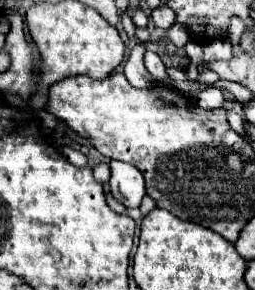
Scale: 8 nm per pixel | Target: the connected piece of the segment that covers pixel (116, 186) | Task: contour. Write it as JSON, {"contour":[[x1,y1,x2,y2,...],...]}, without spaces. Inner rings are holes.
{"contour":[[111,161,111,193,119,199,125,207,139,207,141,199,145,197,145,181,141,173,123,161]]}

